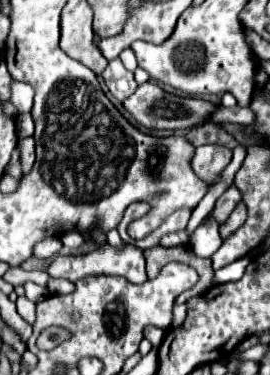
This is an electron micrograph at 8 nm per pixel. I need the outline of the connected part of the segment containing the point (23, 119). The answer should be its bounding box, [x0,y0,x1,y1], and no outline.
[16,113,35,138]

